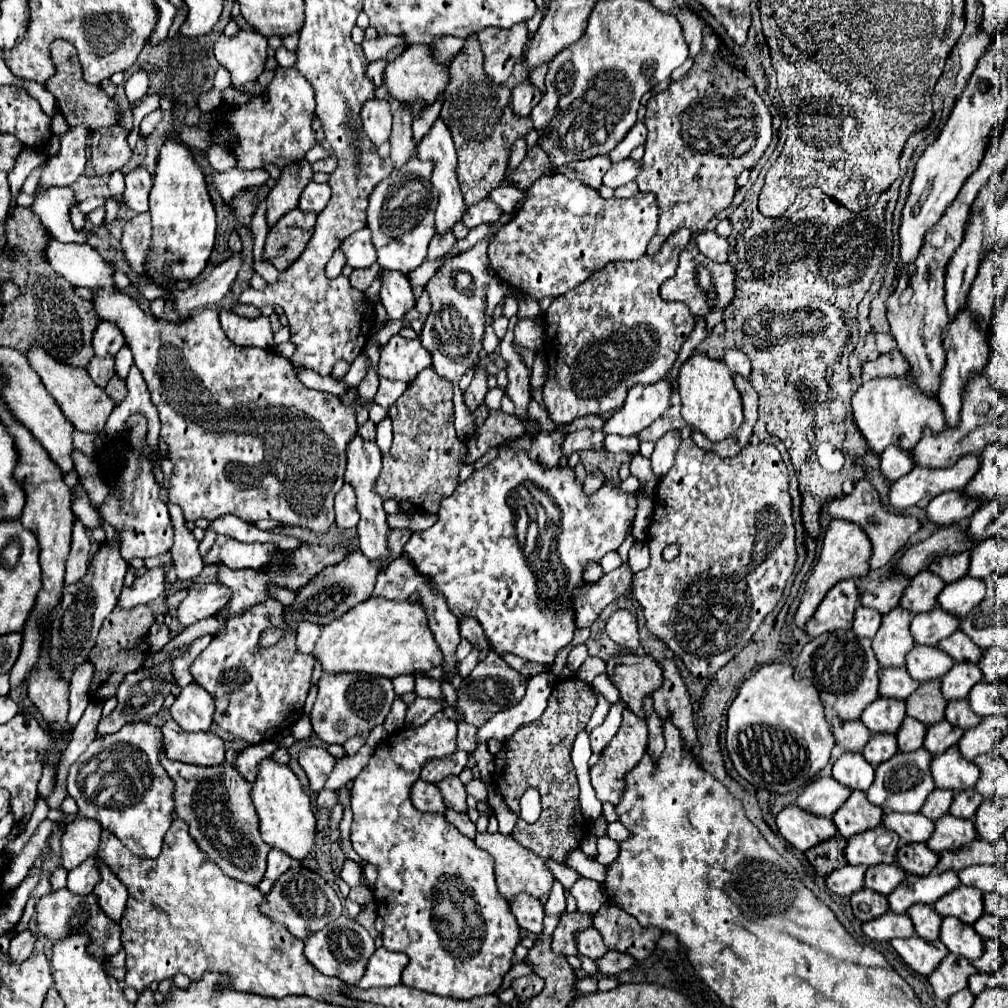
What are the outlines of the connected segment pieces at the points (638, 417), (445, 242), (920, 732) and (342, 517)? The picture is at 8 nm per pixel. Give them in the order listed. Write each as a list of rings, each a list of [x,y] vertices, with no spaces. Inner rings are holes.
[[[659,380],[657,384],[637,384],[637,388],[629,390],[625,404],[605,420],[605,434],[619,436],[635,436],[643,428],[647,428],[655,418],[663,416],[667,408],[671,408],[673,388],[667,380]]]
[[[450,231],[443,237],[435,233],[428,247],[426,260],[435,260],[451,250],[456,242],[453,232]]]
[[[907,716],[905,724],[901,724],[901,732],[897,732],[899,750],[901,752],[915,752],[915,750],[923,748],[925,732],[927,732],[925,724],[921,724],[917,720],[909,720],[909,716]]]
[[[345,484],[335,496],[335,524],[339,528],[357,526],[357,496],[351,484]]]

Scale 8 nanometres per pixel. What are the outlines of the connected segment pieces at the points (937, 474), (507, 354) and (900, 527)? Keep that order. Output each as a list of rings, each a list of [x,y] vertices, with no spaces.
[[[965,456],[955,466],[933,470],[933,468],[913,468],[909,474],[895,480],[889,488],[889,504],[897,510],[919,504],[921,500],[935,498],[943,492],[953,492],[965,488],[965,484],[975,476],[979,468],[977,456]]]
[[[507,330],[505,338],[501,340],[501,358],[507,362],[507,396],[515,404],[515,416],[521,420],[527,420],[527,404],[531,400],[529,392],[529,370],[523,362],[523,356],[517,352],[513,344],[513,330]]]
[[[861,480],[855,484],[853,492],[837,498],[833,502],[829,502],[829,516],[835,520],[847,520],[853,522],[857,526],[861,526],[865,530],[865,534],[869,536],[871,544],[873,544],[873,554],[871,554],[871,570],[877,570],[881,566],[885,566],[893,554],[897,550],[901,550],[905,546],[905,542],[919,530],[919,520],[913,516],[899,516],[893,512],[887,512],[881,504],[879,504],[879,496],[875,492],[875,488],[867,482]]]

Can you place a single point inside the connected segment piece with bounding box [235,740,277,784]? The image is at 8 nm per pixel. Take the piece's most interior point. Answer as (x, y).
(248, 762)

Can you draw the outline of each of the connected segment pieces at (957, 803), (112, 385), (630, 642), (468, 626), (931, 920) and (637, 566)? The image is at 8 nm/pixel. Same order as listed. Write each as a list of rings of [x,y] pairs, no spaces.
[[[969,788],[965,792],[959,792],[949,808],[949,814],[957,816],[957,818],[965,818],[965,820],[971,820],[979,808],[979,804],[983,802],[981,794],[975,790],[975,788]]]
[[[115,374],[115,376],[107,382],[105,392],[107,392],[107,396],[111,396],[111,398],[115,400],[115,406],[119,406],[119,404],[125,400],[125,396],[127,396],[127,382],[121,380],[121,378]]]
[[[621,608],[611,614],[607,620],[607,634],[609,638],[619,644],[625,650],[635,650],[639,646],[639,634],[637,634],[637,618]]]
[[[463,616],[459,620],[459,624],[461,624],[461,638],[469,638],[473,644],[477,644],[483,650],[481,656],[479,656],[479,660],[483,660],[485,652],[487,652],[487,638],[483,634],[483,626],[479,624],[479,620],[469,618],[469,616]]]
[[[913,904],[913,908],[909,908],[909,918],[915,924],[915,932],[927,940],[927,942],[935,942],[939,938],[939,928],[941,928],[941,916],[937,916],[937,912],[933,912],[933,906],[925,906],[925,904]]]
[[[635,542],[628,553],[628,565],[633,573],[647,568],[650,562],[649,547],[646,542]]]

